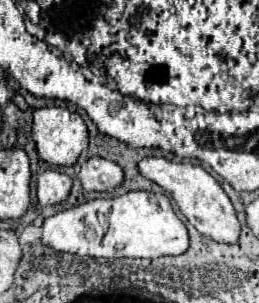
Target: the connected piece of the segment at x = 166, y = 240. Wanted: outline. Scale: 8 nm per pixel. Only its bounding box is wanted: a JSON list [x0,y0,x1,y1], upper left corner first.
[42,190,188,258]

